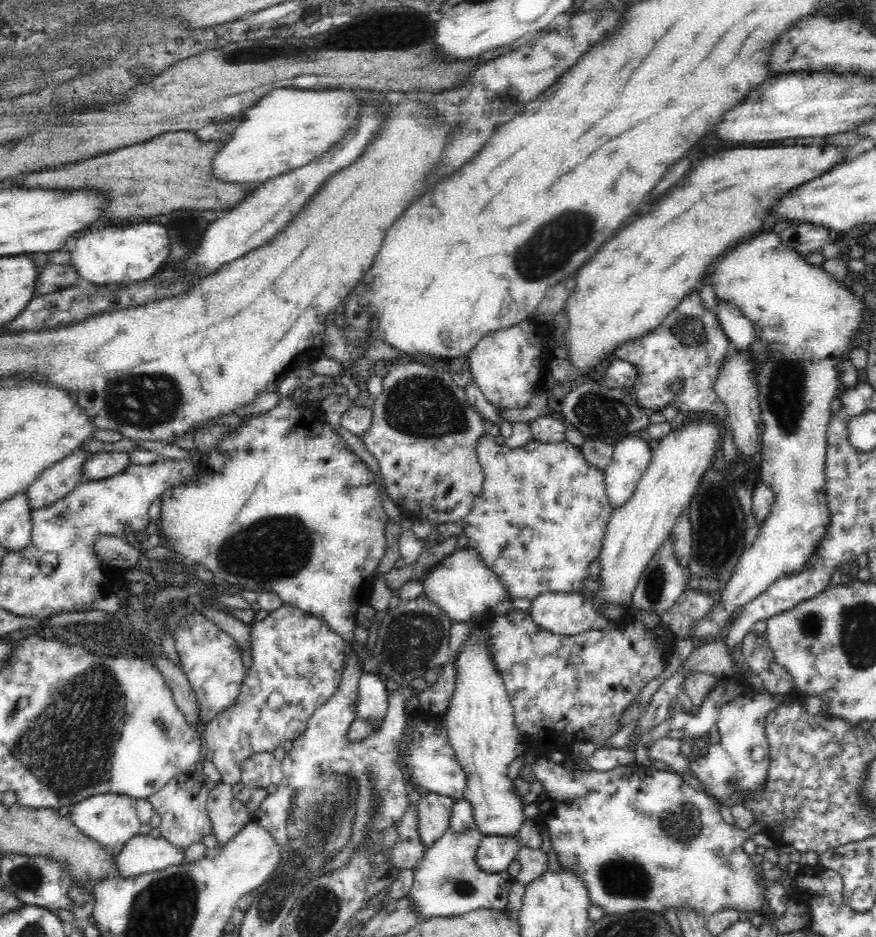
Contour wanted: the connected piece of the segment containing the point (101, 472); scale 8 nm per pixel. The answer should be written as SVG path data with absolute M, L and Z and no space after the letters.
M101 452L91 455L82 462L82 478L80 482L105 479L122 472L130 465L127 452Z

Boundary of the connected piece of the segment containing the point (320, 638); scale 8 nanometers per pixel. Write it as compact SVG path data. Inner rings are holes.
M288 604L260 614L258 619L251 623L250 628L253 666L245 674L240 694L233 707L213 718L206 724L203 732L206 741L205 759L215 764L222 775L222 783L231 786L241 781L242 763L246 758L250 758L250 755L266 751L273 753L276 748L284 747L288 740L295 741L304 734L312 713L337 691L343 677L343 666L349 647L342 636L329 627L329 623ZM272 692L278 692L284 698L284 704L276 706L276 710L268 707L268 696Z

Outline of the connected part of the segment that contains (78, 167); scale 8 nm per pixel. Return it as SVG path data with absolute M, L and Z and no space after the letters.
M195 131L162 133L148 142L95 156L78 164L28 173L12 183L46 186L50 190L80 190L84 186L90 186L92 190L106 190L112 200L103 214L106 218L158 216L182 208L228 210L251 195L255 188L247 184L226 182L214 176L214 158L224 145L220 141L196 138Z

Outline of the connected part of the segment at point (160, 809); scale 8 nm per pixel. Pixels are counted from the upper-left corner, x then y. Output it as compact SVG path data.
M202 772L193 775L181 774L170 780L162 790L147 798L154 809L154 814L160 816L161 836L174 849L182 849L184 852L194 842L200 842L202 836L212 832L212 823L206 810L206 803L213 787L215 785L206 781L206 776Z

